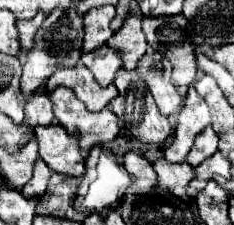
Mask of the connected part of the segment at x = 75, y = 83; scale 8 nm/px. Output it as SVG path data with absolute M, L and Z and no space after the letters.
M83 65L55 71L55 75L49 79L49 89L57 87L57 85L65 85L65 87L73 89L75 95L87 105L89 111L101 111L103 107L109 105L109 101L113 97L117 97L117 89L113 85L101 87L93 79L91 71Z

